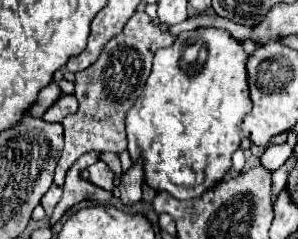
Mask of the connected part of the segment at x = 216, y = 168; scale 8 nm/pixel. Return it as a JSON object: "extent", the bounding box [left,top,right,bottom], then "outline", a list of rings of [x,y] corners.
{"extent":[126,27,250,199],"outline":[[[198,27],[194,31],[184,31],[176,37],[174,45],[160,49],[154,57],[154,67],[150,77],[146,79],[144,91],[140,95],[140,99],[136,101],[136,105],[128,111],[126,115],[126,133],[128,133],[128,151],[132,155],[132,161],[136,161],[138,157],[144,157],[144,175],[146,175],[146,183],[156,189],[156,191],[168,191],[170,195],[174,195],[176,199],[192,199],[202,195],[208,187],[212,187],[214,183],[218,183],[224,173],[230,169],[232,161],[232,153],[240,147],[240,139],[242,139],[242,119],[244,115],[250,111],[250,89],[248,89],[248,75],[246,75],[246,59],[250,55],[244,51],[242,41],[234,39],[226,29],[216,29],[216,27]]]}

